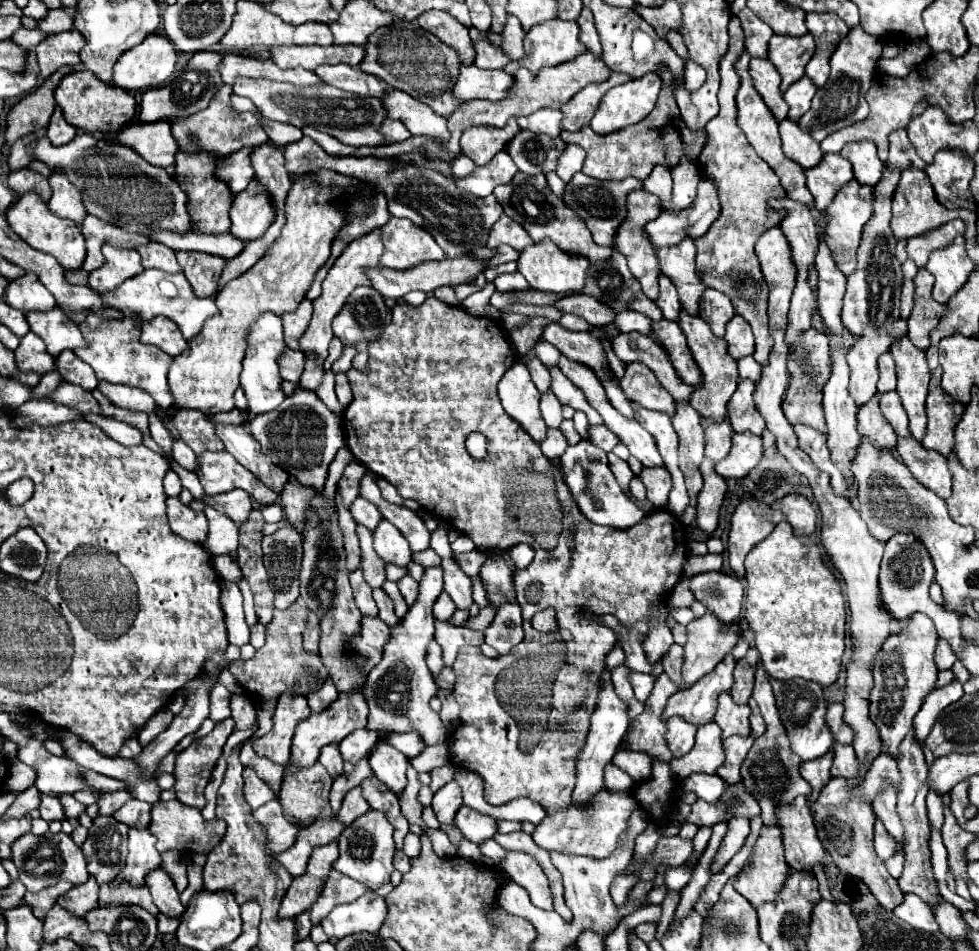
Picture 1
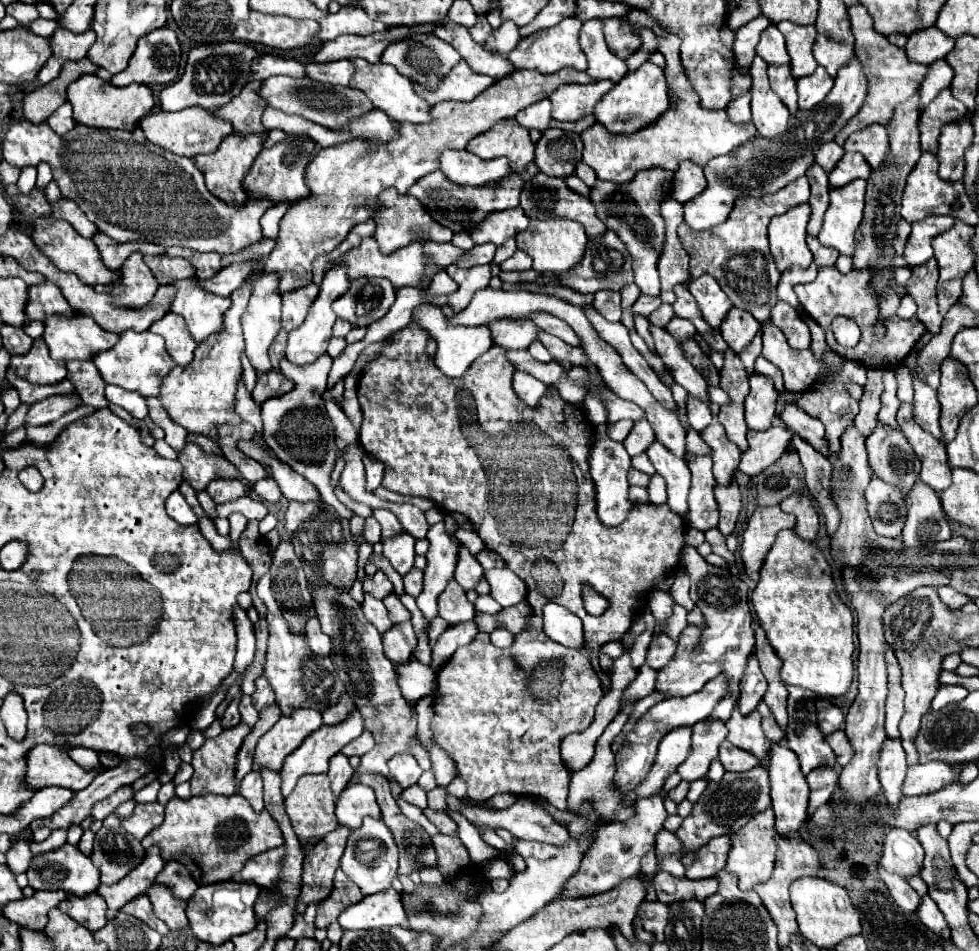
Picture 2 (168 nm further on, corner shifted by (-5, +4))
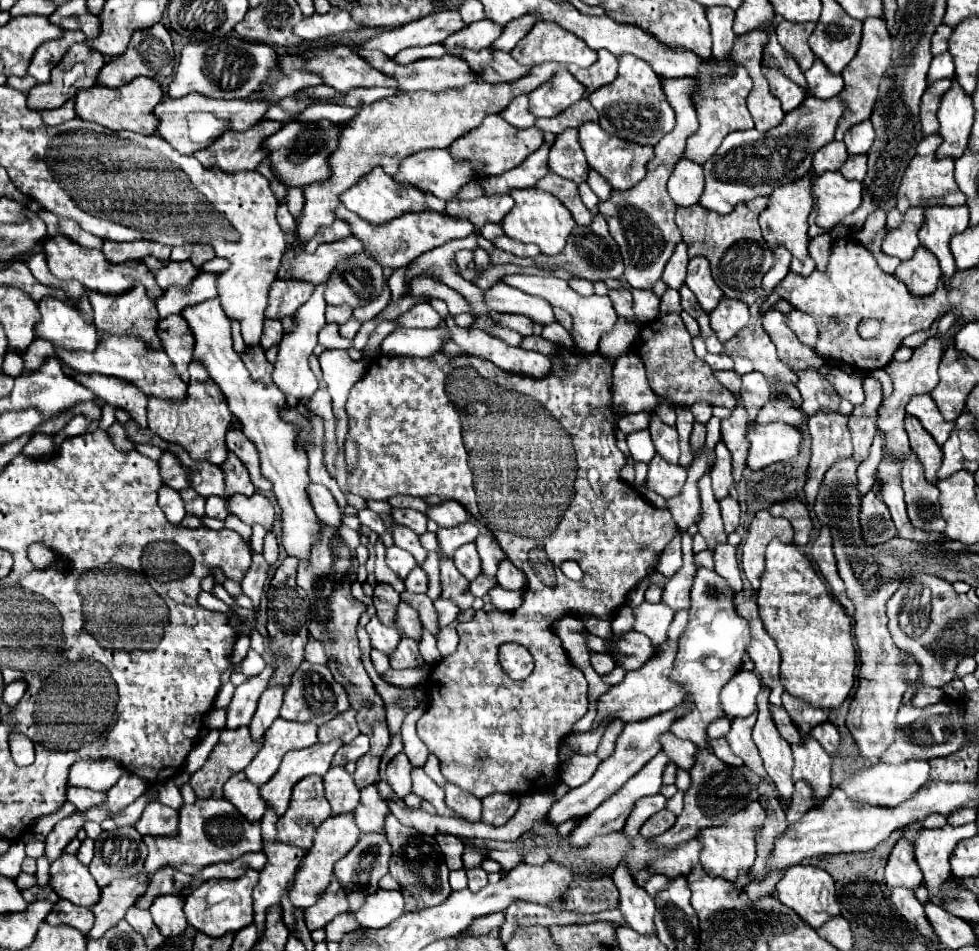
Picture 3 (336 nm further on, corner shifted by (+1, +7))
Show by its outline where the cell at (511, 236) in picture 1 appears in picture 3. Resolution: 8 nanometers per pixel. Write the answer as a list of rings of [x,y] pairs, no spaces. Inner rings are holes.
[[[509,195],[503,197],[477,197],[473,201],[447,201],[447,213],[457,219],[467,219],[481,231],[487,223],[501,223],[515,201]]]

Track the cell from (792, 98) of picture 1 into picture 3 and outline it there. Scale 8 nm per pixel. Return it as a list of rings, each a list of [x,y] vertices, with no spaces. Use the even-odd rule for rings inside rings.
[[[817,59],[813,63],[813,67],[809,71],[805,71],[805,79],[807,79],[809,95],[819,97],[819,99],[831,99],[837,93],[841,93],[841,89],[843,89],[843,77],[831,75],[827,71],[827,67]]]

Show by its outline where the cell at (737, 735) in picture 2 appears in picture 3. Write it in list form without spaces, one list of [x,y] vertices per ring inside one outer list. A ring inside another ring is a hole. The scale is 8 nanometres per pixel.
[[[753,713],[751,717],[745,717],[745,719],[731,719],[731,729],[725,735],[725,739],[729,741],[733,753],[737,757],[741,757],[743,763],[749,769],[753,769],[753,773],[757,773],[759,777],[767,777],[761,755],[757,753],[757,747],[753,745],[753,739],[751,739],[751,729],[755,725],[755,717],[757,717],[757,713]]]

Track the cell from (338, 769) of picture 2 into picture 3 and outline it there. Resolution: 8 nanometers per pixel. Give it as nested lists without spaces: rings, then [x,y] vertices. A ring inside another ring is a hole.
[[[333,765],[323,777],[325,797],[335,815],[351,813],[359,803],[359,789],[343,765]]]

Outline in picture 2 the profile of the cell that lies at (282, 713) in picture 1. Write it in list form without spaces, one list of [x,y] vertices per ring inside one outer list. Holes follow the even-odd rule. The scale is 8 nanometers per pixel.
[[[299,708],[295,716],[289,718],[289,722],[277,722],[257,744],[255,758],[253,758],[253,770],[273,770],[279,772],[283,766],[283,760],[303,744],[303,740],[321,728],[321,712],[315,712],[313,708]]]

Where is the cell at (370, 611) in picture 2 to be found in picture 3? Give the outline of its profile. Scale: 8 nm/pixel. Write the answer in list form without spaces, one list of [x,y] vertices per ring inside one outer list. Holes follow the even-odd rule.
[[[377,615],[371,617],[371,621],[365,625],[365,629],[367,629],[369,637],[371,637],[371,647],[379,649],[379,651],[383,651],[387,655],[397,647],[399,639],[401,639],[401,633],[395,627],[381,625]]]

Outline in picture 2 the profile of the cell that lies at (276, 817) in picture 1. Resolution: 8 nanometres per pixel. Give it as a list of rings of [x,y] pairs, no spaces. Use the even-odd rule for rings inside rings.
[[[203,794],[193,796],[191,800],[169,800],[169,804],[165,806],[165,822],[159,828],[151,830],[141,840],[141,844],[145,848],[157,846],[165,862],[177,860],[185,864],[193,880],[203,886],[229,880],[231,874],[239,872],[239,868],[243,868],[243,864],[251,856],[281,846],[283,836],[267,810],[257,814],[239,794]],[[197,854],[201,864],[197,864]]]

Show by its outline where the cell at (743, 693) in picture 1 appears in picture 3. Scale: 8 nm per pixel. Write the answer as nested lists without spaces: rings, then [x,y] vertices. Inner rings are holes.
[[[739,671],[729,685],[721,691],[721,703],[725,715],[733,717],[749,717],[757,709],[757,693],[761,691],[761,681],[755,671]]]

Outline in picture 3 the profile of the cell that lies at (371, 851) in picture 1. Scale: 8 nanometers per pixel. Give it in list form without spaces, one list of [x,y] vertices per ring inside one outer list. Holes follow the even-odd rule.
[[[383,831],[377,833],[365,833],[359,837],[357,845],[335,865],[335,877],[339,879],[339,883],[345,887],[351,909],[349,911],[357,911],[359,905],[363,905],[363,899],[367,893],[375,893],[379,887],[379,879],[389,873],[389,861],[393,857],[393,851],[389,849],[389,841],[385,837]]]

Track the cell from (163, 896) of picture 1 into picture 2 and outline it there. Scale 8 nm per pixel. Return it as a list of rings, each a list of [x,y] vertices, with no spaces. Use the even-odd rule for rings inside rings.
[[[153,884],[149,890],[149,900],[153,904],[153,912],[159,920],[163,920],[171,932],[177,932],[177,930],[183,930],[187,926],[187,916],[185,916],[185,908],[187,908],[187,902],[181,902],[181,900],[175,900],[171,896],[171,892],[167,892],[167,888],[163,888],[161,884]]]

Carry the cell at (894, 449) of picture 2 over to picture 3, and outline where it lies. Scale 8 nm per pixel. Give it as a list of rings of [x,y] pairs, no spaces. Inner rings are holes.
[[[883,449],[881,463],[875,471],[875,481],[879,485],[881,499],[885,501],[885,505],[891,511],[891,519],[899,531],[899,537],[915,539],[915,541],[929,541],[929,543],[941,541],[943,535],[925,533],[921,529],[915,529],[909,523],[909,517],[905,511],[905,501],[903,501],[903,489],[901,489],[901,465],[903,465],[903,461],[905,461],[905,457],[893,457],[893,453]]]

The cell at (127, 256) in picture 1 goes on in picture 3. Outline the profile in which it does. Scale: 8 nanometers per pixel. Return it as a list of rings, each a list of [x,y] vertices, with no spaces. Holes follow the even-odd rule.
[[[135,285],[133,289],[129,289],[125,295],[103,295],[103,293],[93,293],[89,291],[89,301],[93,305],[93,313],[95,313],[95,327],[97,327],[97,335],[101,337],[101,333],[111,333],[111,335],[139,335],[141,339],[145,339],[149,345],[157,347],[159,337],[157,337],[157,309],[155,303],[149,299],[149,295],[145,293],[143,285]]]

